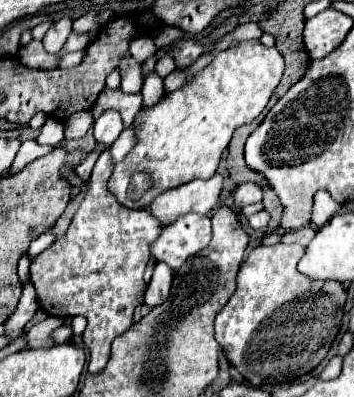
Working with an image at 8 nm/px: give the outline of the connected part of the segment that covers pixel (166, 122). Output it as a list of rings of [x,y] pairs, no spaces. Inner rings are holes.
[[[244,41],[218,53],[210,65],[196,73],[194,81],[174,93],[166,93],[158,105],[136,115],[140,121],[138,143],[124,161],[116,163],[108,191],[120,205],[140,209],[148,207],[162,191],[176,189],[192,179],[210,179],[218,169],[234,129],[252,123],[264,111],[282,73],[284,59],[280,51],[276,47],[264,47],[258,41]],[[138,171],[154,173],[154,181],[152,189],[134,201],[128,197],[128,185]]]

